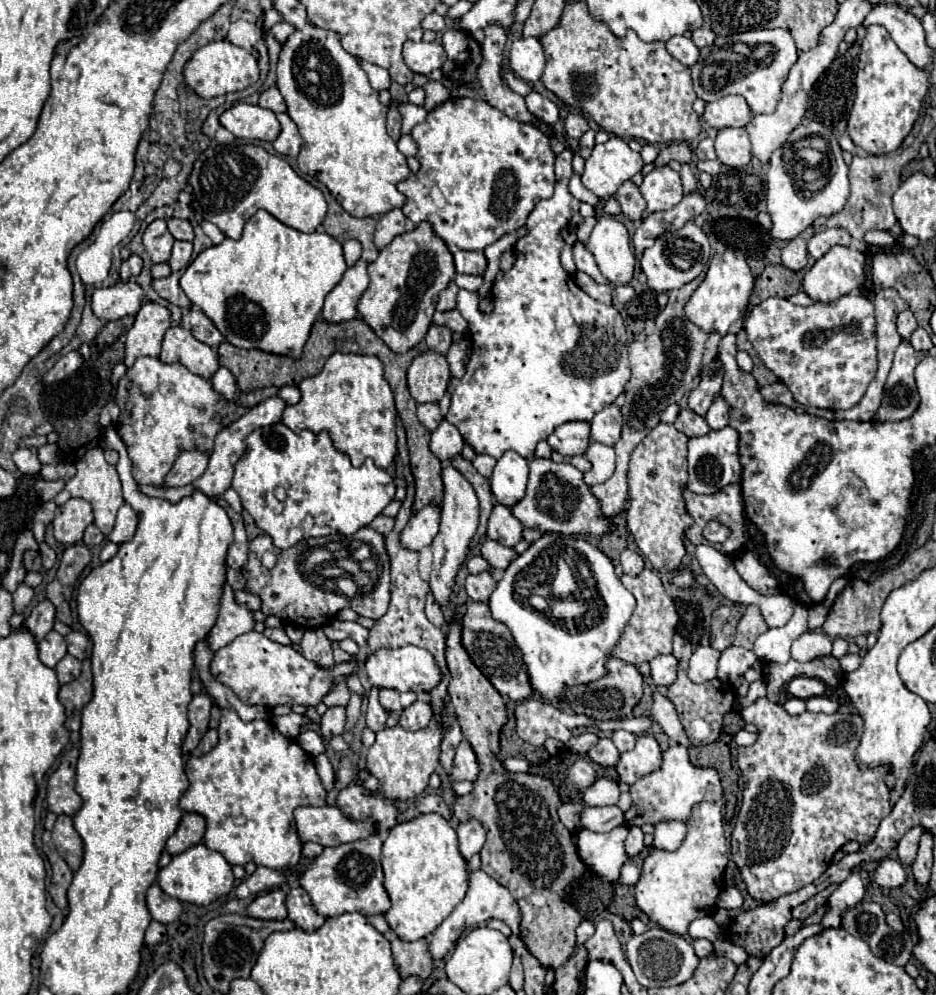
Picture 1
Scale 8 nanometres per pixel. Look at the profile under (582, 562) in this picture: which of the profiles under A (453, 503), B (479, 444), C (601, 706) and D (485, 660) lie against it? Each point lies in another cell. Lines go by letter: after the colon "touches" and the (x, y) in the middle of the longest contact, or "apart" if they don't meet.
A: apart
B: apart
C: touches (590, 682)
D: touches (514, 643)

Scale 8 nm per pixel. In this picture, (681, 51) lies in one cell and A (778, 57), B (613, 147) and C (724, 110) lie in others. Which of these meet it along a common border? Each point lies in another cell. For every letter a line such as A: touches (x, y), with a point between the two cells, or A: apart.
A: touches (698, 57)
B: apart
C: apart

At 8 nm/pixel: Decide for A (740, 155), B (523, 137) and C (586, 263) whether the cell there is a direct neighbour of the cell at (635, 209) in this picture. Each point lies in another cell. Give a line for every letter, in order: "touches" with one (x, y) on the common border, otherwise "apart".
A: apart
B: apart
C: apart

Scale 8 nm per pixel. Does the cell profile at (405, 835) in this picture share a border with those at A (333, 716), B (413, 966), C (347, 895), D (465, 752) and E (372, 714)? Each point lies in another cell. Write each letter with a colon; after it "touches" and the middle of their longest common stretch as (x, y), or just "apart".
A: apart
B: touches (407, 940)
C: touches (383, 876)
D: apart
E: apart

